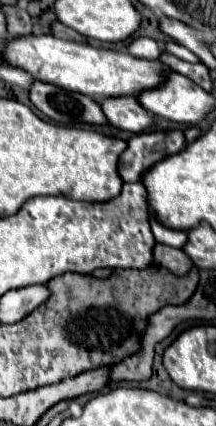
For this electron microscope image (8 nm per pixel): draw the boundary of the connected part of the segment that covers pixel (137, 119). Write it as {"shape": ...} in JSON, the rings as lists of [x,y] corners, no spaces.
{"shape":[[[132,95],[108,97],[108,99],[100,101],[100,107],[102,107],[108,123],[118,129],[142,133],[154,125],[152,115],[148,115],[148,111]]]}

